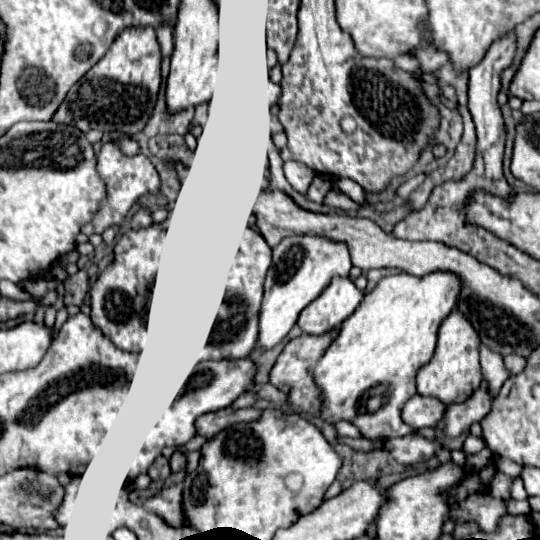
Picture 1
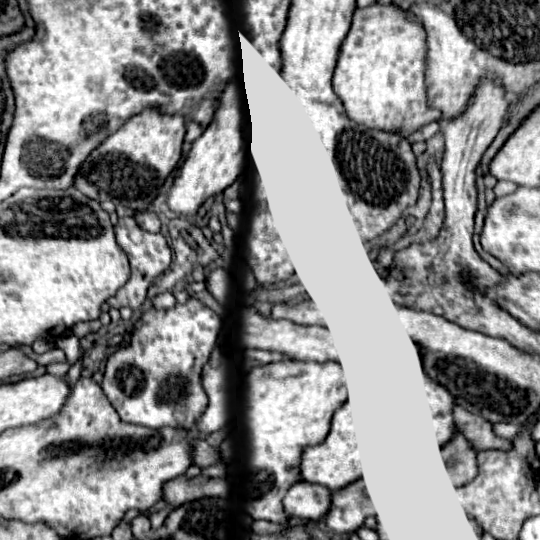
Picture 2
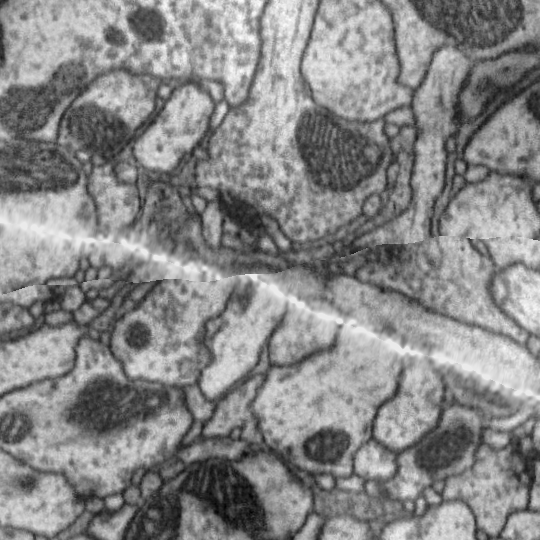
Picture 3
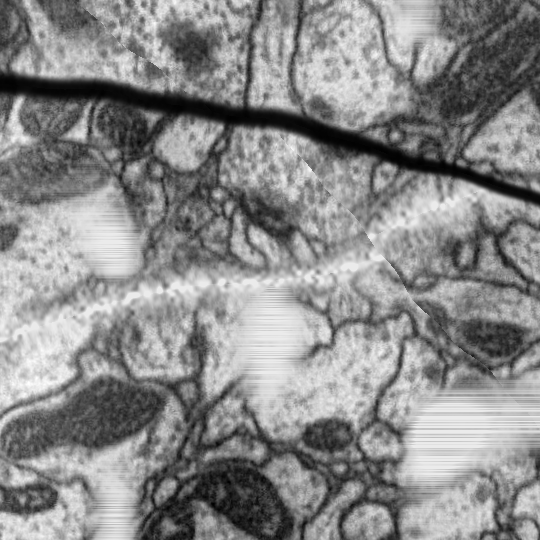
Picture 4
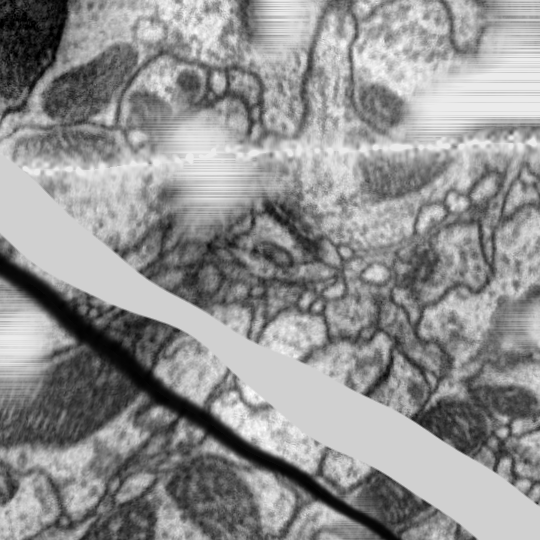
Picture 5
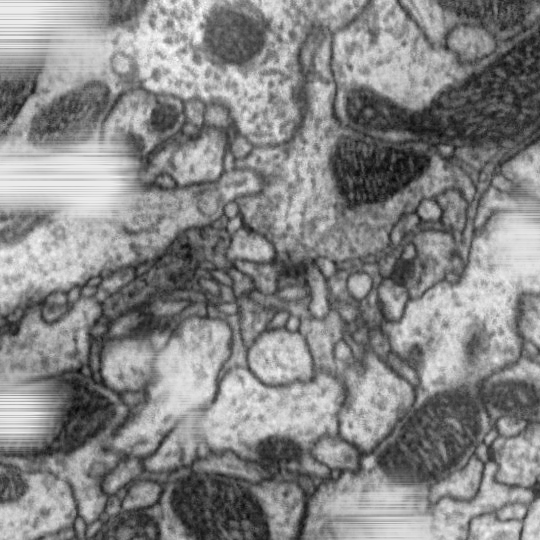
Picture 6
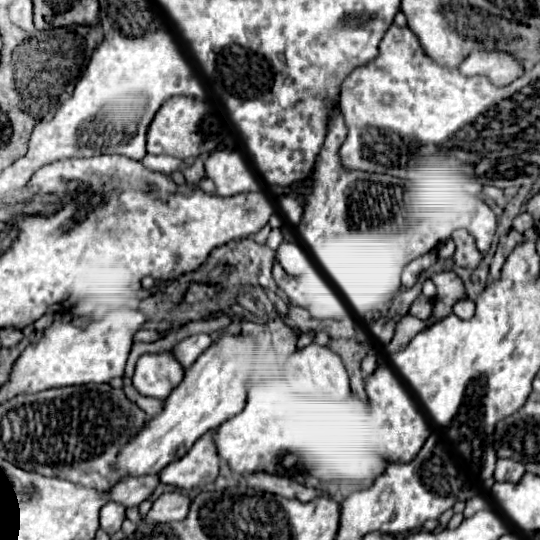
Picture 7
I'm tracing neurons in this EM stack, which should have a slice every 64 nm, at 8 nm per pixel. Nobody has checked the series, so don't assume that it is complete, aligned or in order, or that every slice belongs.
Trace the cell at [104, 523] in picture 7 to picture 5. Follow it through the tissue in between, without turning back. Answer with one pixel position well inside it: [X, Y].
[80, 411]

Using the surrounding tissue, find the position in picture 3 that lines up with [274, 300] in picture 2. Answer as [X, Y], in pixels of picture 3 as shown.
[303, 253]

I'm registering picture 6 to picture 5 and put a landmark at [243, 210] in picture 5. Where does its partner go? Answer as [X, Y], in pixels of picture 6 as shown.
[217, 226]

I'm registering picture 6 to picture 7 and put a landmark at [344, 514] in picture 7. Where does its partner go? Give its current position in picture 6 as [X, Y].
[316, 502]

